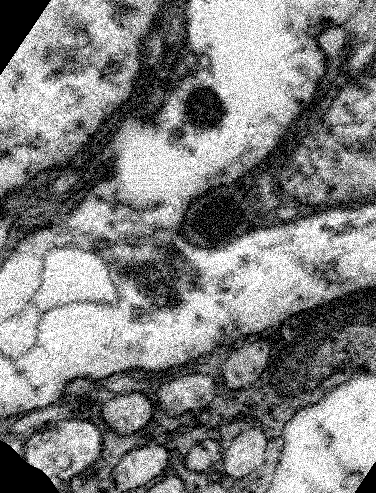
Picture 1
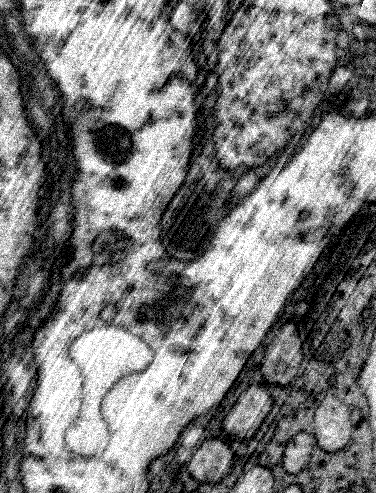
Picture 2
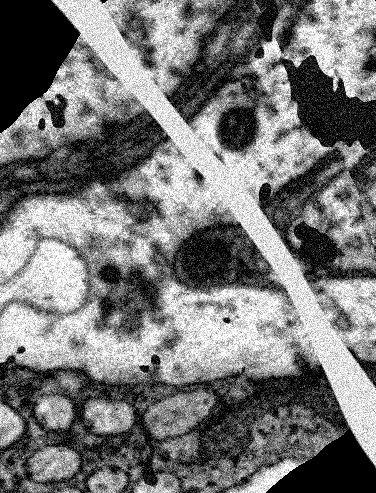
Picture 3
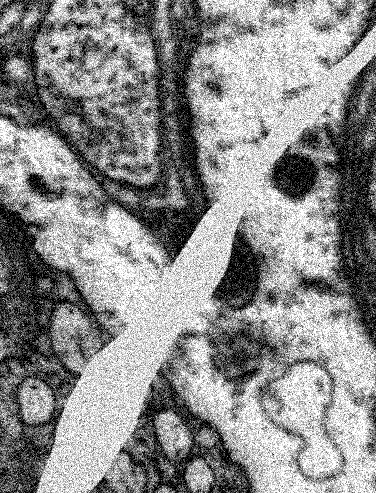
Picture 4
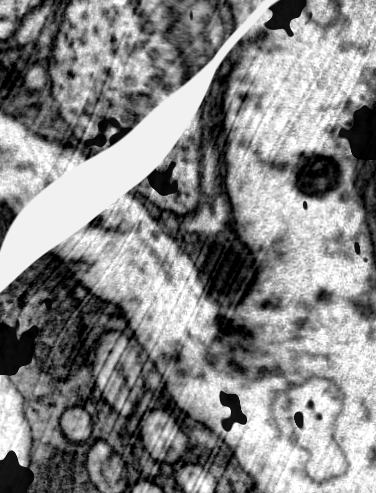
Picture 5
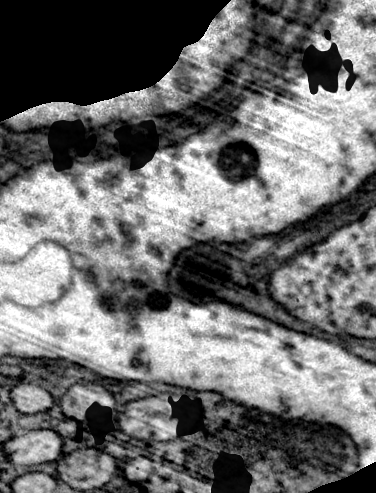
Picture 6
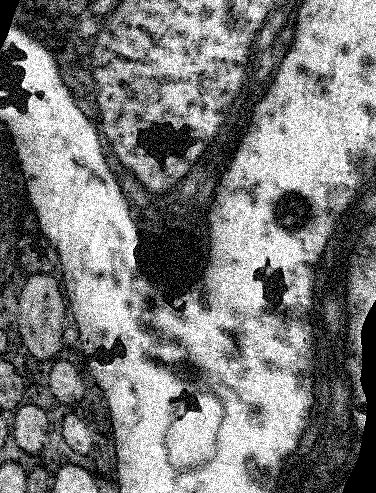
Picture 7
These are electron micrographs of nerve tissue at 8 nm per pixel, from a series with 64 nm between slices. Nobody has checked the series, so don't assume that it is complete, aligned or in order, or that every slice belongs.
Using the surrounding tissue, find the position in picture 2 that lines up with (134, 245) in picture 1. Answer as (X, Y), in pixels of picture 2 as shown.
(135, 294)

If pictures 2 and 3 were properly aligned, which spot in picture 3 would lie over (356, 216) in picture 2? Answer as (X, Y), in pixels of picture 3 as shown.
(370, 361)

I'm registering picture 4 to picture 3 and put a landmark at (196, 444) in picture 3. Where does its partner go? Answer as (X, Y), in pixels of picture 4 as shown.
(36, 343)

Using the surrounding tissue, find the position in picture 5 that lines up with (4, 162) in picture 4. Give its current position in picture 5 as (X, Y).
(18, 169)

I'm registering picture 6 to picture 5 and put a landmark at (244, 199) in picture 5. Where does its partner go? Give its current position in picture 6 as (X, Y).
(256, 224)

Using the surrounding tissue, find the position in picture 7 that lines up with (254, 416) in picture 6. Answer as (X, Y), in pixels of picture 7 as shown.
(31, 212)

